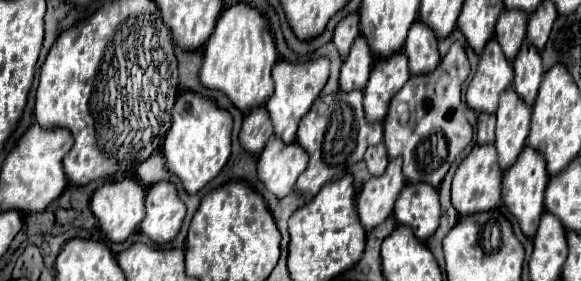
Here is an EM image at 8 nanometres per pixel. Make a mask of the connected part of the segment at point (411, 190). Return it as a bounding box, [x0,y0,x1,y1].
[394,182,440,240]

